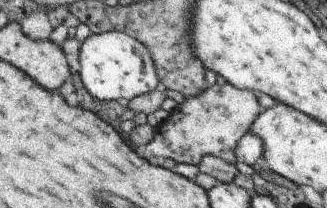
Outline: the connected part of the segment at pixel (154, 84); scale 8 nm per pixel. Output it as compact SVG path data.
M118 29L89 36L82 42L82 49L75 63L85 87L101 101L130 103L140 95L157 90L162 84L158 61L150 48L134 36Z

